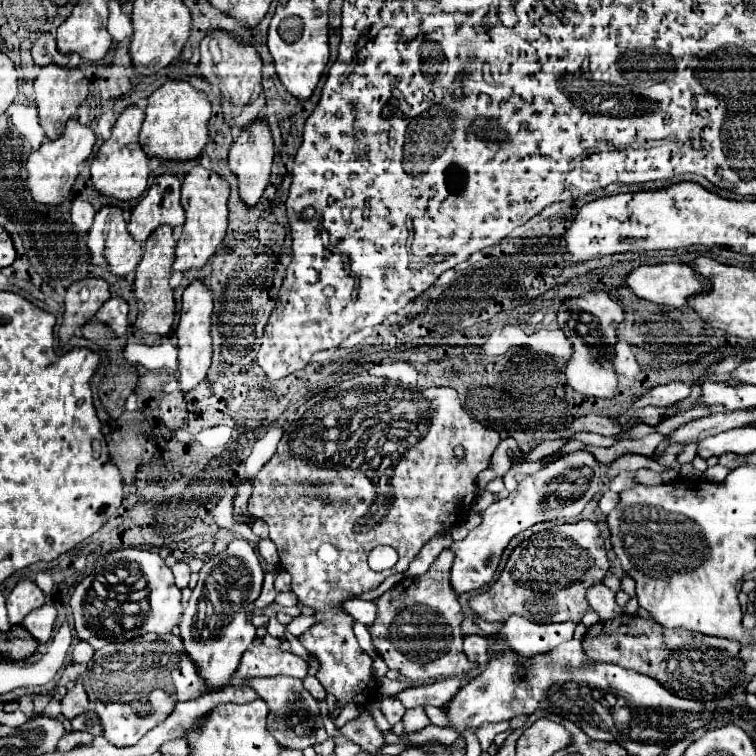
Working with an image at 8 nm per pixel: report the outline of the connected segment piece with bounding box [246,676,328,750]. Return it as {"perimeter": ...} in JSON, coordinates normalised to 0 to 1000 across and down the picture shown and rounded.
{"perimeter":[[[360,894],[360,897],[331,897],[325,899],[331,910],[336,910],[347,926],[352,926],[357,937],[354,947],[354,966],[357,971],[378,989],[394,989],[402,992],[405,987],[423,984],[434,976],[429,963],[421,963],[415,958],[426,958],[423,952],[423,937],[413,918],[399,907],[399,899],[384,897],[384,894]]]}

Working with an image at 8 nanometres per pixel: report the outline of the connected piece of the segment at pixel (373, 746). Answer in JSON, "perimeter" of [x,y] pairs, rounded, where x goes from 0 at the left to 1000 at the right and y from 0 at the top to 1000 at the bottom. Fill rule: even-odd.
{"perimeter":[[[484,942],[479,947],[463,952],[458,960],[452,960],[450,971],[489,997],[500,997],[500,992],[511,984],[503,966],[495,958],[495,952]]]}

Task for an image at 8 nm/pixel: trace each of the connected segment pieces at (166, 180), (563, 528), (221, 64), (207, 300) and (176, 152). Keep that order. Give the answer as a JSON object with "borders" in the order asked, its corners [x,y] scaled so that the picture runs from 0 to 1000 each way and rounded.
{"borders":[[[[214,230],[201,238],[190,259],[177,272],[169,304],[183,317],[190,320],[198,307],[204,307],[212,296],[235,299],[243,296],[246,280],[241,280],[238,265],[238,235],[233,230]]],[[[767,688],[759,693],[738,693],[730,701],[717,701],[712,706],[704,706],[690,720],[685,720],[667,754],[661,757],[661,765],[640,783],[622,791],[622,804],[627,812],[632,812],[643,823],[659,823],[664,817],[672,817],[675,812],[693,815],[704,823],[767,823],[775,812],[778,794],[775,780],[786,772],[794,772],[804,757],[804,735],[799,725],[799,714],[794,709],[791,696],[783,688]]],[[[278,40],[265,56],[265,101],[270,101],[280,114],[291,119],[294,151],[304,167],[323,169],[339,159],[349,143],[347,122],[347,77],[341,66],[299,40]]],[[[254,370],[254,376],[243,384],[241,392],[241,410],[238,410],[238,429],[233,434],[233,447],[235,447],[235,479],[238,479],[238,513],[254,516],[262,505],[270,503],[272,489],[280,476],[280,444],[278,444],[278,431],[280,431],[280,410],[283,410],[283,392],[280,384],[270,376],[270,370]]],[[[222,106],[196,130],[185,190],[196,206],[209,206],[217,212],[259,209],[275,188],[278,151],[280,140],[270,122],[259,119],[249,106]]]]}

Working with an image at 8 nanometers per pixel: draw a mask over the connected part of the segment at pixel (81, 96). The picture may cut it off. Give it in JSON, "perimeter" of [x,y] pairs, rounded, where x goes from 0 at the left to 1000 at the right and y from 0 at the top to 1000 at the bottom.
{"perimeter":[[[63,85],[61,90],[53,90],[50,103],[45,106],[48,119],[48,140],[53,151],[53,164],[63,183],[77,183],[85,172],[85,164],[90,156],[101,151],[101,143],[114,132],[116,127],[116,103],[106,90],[77,90],[74,85]]]}

